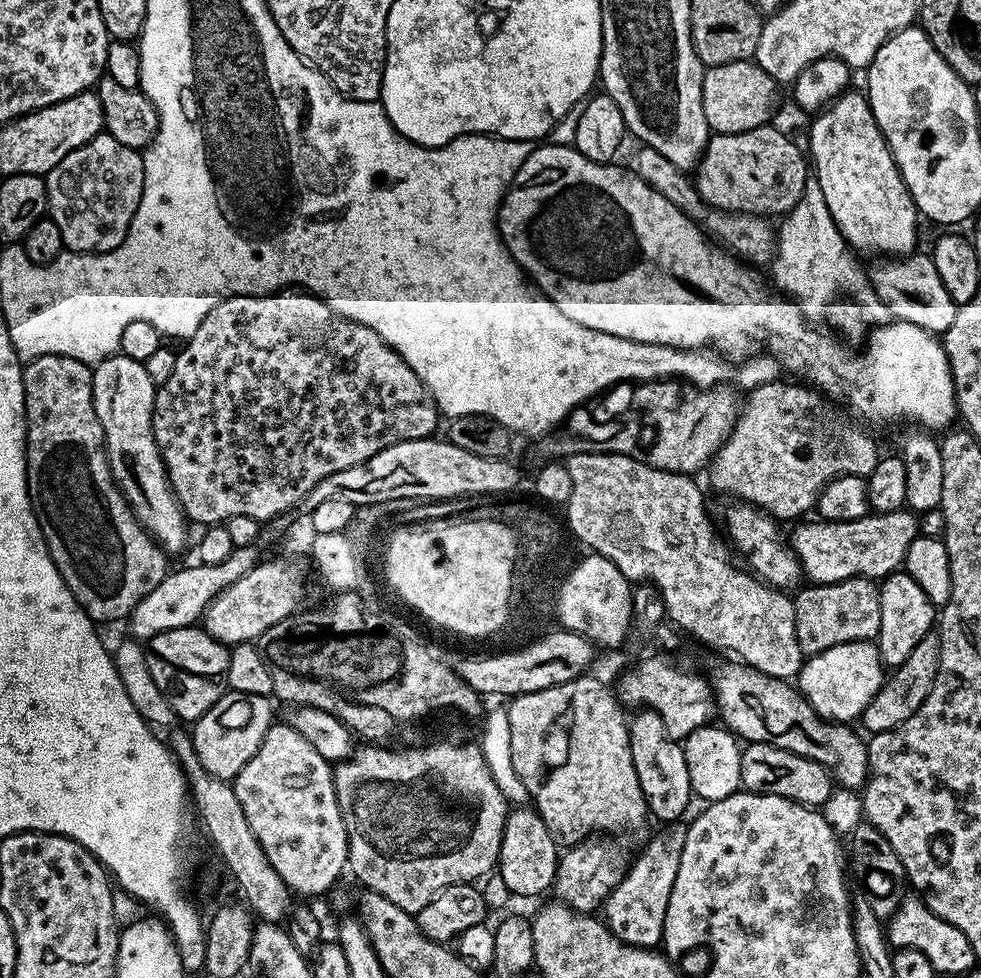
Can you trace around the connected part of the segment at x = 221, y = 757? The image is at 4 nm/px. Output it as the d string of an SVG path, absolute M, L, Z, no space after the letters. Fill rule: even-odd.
M228 690L218 702L214 702L214 706L210 706L210 710L206 710L206 714L195 721L190 732L191 738L206 771L220 780L235 781L242 766L254 758L258 746L262 746L262 738L274 723L271 703L273 701L267 696Z

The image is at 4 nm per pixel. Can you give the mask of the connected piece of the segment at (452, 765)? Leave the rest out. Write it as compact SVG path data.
M432 743L397 748L357 747L347 760L335 765L332 774L338 810L348 835L347 867L350 872L352 868L367 891L376 892L413 914L420 912L443 888L479 881L479 876L497 867L500 838L510 811L509 801L498 790L484 762L479 743Z

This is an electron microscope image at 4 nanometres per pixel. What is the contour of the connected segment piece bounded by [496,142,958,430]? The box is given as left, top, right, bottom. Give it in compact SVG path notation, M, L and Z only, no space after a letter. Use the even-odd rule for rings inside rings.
M544 142L533 147L532 153L526 158L526 162L522 162L522 166L516 172L516 177L513 178L508 191L504 193L500 201L500 207L496 214L496 226L500 234L500 241L504 244L509 255L524 271L529 281L543 295L547 296L548 300L562 314L566 314L566 318L570 318L590 330L602 330L606 334L614 334L618 338L626 338L634 342L646 342L647 344L661 344L662 346L685 350L704 350L709 347L707 344L713 344L720 352L742 352L751 344L765 344L768 347L765 348L767 355L771 356L780 365L781 369L788 371L789 368L792 372L801 372L805 376L803 379L810 382L811 387L819 390L833 401L843 402L857 417L865 416L868 420L900 420L905 416L906 419L913 420L916 423L913 425L924 430L934 430L932 428L944 430L951 425L948 423L952 419L954 421L957 419L956 392L953 390L951 372L948 369L941 341L935 335L923 332L921 328L910 322L892 320L891 323L873 327L863 341L862 348L864 348L864 352L856 352L851 356L850 353L839 348L830 337L823 336L816 329L816 326L809 323L797 303L780 294L771 296L760 285L760 276L756 273L759 271L755 267L749 266L745 261L733 256L731 252L725 252L723 248L709 240L704 235L704 229L692 217L684 213L681 208L674 206L674 202L667 200L658 189L642 182L631 171L625 170L623 172L622 169L615 168L617 166L615 163L599 164L590 158L586 158L575 146L559 142L548 143ZM627 236L629 242L636 247L636 260L630 261L629 264L627 260Z

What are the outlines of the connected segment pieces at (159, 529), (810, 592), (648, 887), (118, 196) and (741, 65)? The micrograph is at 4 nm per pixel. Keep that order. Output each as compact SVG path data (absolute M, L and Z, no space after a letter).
M123 354L107 356L92 373L92 401L104 431L104 449L112 471L112 481L120 489L145 532L165 553L185 550L188 543L186 517L172 493L164 459L152 433L152 411L157 385L139 360Z
M855 576L842 582L807 587L801 587L792 600L796 642L805 657L817 656L846 642L871 641L879 637L880 589L877 581L869 580L866 576Z
M672 822L661 828L664 829L643 845L645 848L641 850L640 857L631 861L628 871L602 905L604 923L622 944L648 946L653 943L652 939L656 939L656 942L664 939L666 906L670 902L670 890L674 890L686 828L680 822Z
M101 134L90 142L78 146L58 166L51 168L46 174L48 185L47 215L62 230L62 242L70 252L109 252L114 250L128 233L130 222L138 210L138 202L142 198L144 185L144 157L137 149L122 146L118 138Z
M739 60L710 66L703 76L703 114L708 129L715 135L744 133L767 125L776 104L776 80L770 78L755 61Z

